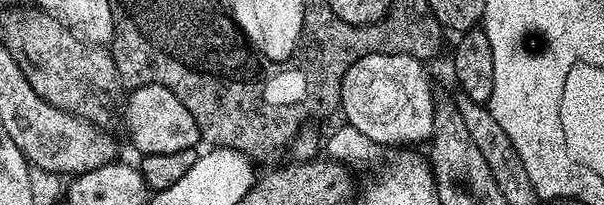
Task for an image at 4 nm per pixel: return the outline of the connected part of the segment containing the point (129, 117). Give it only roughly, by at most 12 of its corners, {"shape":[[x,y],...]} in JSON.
{"shape":[[160,83],[135,85],[124,101],[139,154],[193,149],[188,107]]}

